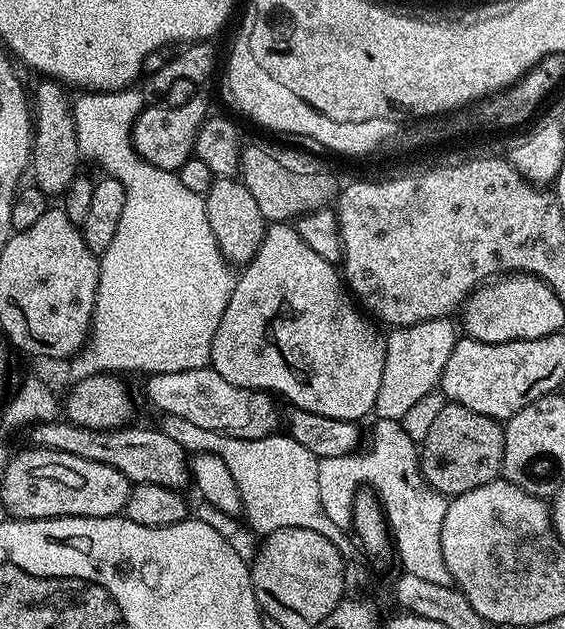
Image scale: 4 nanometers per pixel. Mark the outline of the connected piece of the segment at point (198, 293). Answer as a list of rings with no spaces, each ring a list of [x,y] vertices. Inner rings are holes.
[[[128,87],[109,91],[108,93],[97,93],[94,91],[83,91],[74,98],[71,114],[75,119],[75,130],[77,131],[77,147],[80,158],[84,162],[96,161],[103,168],[102,172],[109,177],[115,177],[125,187],[125,207],[121,209],[121,219],[117,223],[117,231],[113,235],[113,241],[109,247],[98,258],[99,279],[95,283],[95,304],[91,307],[89,318],[89,340],[85,345],[85,353],[88,353],[96,361],[98,368],[103,371],[119,371],[115,369],[127,369],[130,365],[140,365],[144,374],[153,373],[180,373],[190,369],[202,369],[210,362],[211,344],[213,335],[217,335],[217,323],[221,323],[221,315],[225,315],[225,307],[229,303],[229,295],[233,291],[237,277],[232,266],[221,255],[217,247],[217,241],[213,239],[213,231],[209,227],[207,218],[207,202],[204,194],[194,193],[182,179],[178,172],[170,169],[162,169],[143,158],[143,154],[133,147],[133,134],[135,132],[135,121],[145,108],[143,93],[139,87]]]

